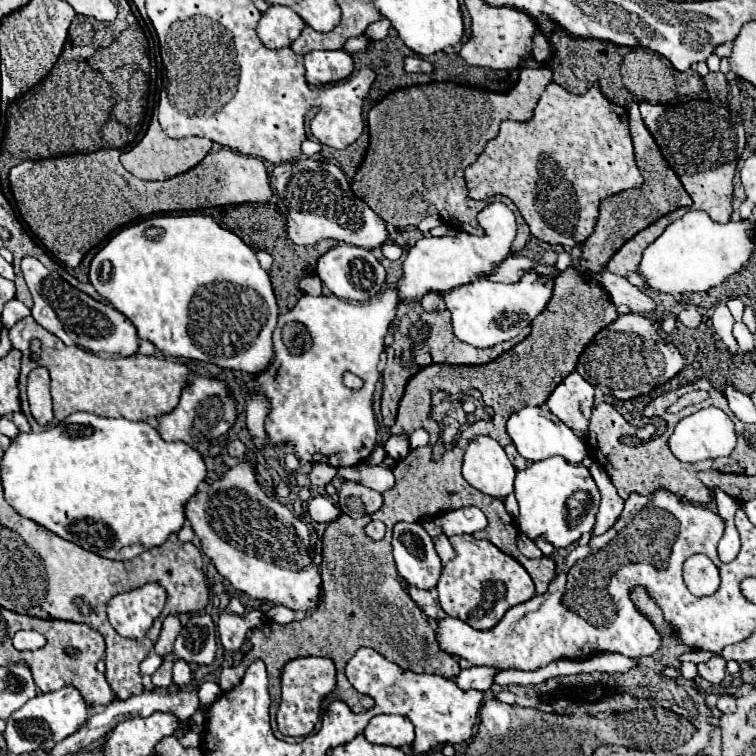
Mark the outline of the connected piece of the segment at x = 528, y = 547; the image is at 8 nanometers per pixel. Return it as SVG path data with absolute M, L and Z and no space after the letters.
M518 535L516 545L518 545L520 553L522 553L524 557L528 557L528 559L538 559L538 557L542 555L542 551L536 547L536 543L534 543L534 541L530 541L530 539L528 539L528 537L524 537L524 535Z

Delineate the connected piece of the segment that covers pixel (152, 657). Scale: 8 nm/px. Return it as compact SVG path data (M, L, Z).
M154 651L142 661L142 675L152 675L160 665L162 665L162 661L164 661L164 657L160 657L160 655L156 655Z

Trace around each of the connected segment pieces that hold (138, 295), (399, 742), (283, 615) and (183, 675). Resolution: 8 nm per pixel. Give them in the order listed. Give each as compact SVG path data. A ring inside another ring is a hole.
M152 215L140 223L134 223L130 227L124 227L120 233L116 233L92 259L90 263L90 271L88 271L88 279L94 285L94 289L98 291L100 297L104 297L116 311L120 311L122 315L126 315L132 325L138 331L140 339L146 339L150 343L156 345L156 349L160 349L166 357L176 357L176 359L198 359L198 361L206 361L206 363L214 363L218 367L224 369L236 369L236 371L244 371L244 373L258 373L264 371L272 357L272 331L276 327L276 319L278 319L278 305L276 305L276 297L268 279L268 273L260 267L256 253L232 231L220 227L212 217L202 217L202 215Z
M376 715L366 725L364 737L374 745L402 747L414 741L414 725L400 715Z
M276 605L276 607L272 607L272 609L266 613L266 617L268 617L270 621L276 621L276 623L280 623L280 625L286 625L286 623L292 623L292 621L296 619L296 613L294 613L292 609L284 607L284 605Z
M178 659L174 661L174 667L172 667L172 681L178 685L178 687L184 687L192 681L192 673L188 673L188 663Z

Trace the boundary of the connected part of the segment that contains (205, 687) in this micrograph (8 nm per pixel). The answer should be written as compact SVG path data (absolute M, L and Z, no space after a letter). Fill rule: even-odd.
M202 683L200 685L200 689L198 689L198 693L200 693L200 703L202 703L202 707L204 705L210 705L222 691L220 691L220 687L216 685L216 683Z

